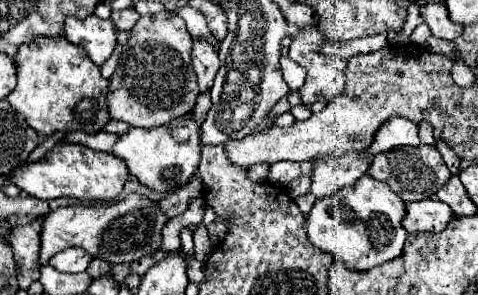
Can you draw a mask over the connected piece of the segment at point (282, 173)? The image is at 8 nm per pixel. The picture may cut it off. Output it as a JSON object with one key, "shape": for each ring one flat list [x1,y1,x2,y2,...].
{"shape":[[307,160,307,162,275,162,269,172,269,182,287,186,291,180,295,180,303,174,311,174,311,170,313,170,311,160]]}

